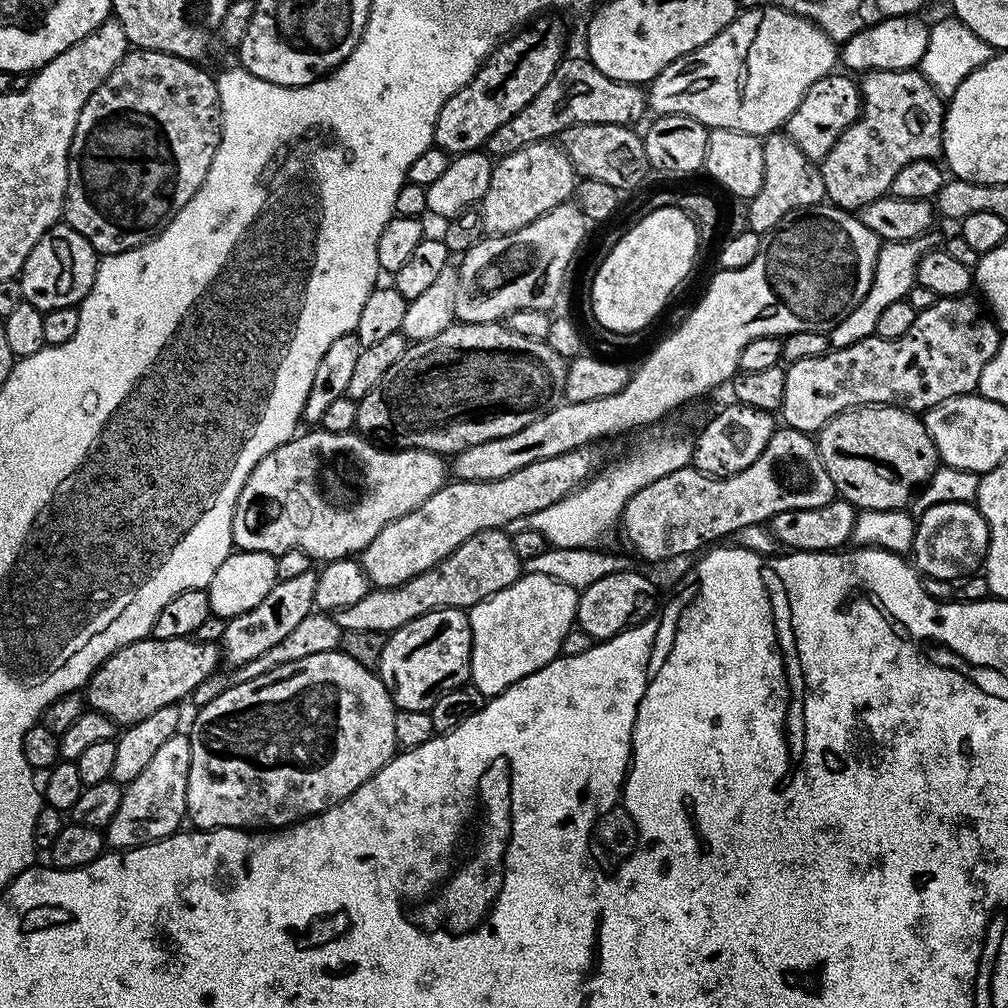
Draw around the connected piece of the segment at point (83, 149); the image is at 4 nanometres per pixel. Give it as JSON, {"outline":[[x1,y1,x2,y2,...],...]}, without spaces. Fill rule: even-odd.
{"outline":[[133,47,121,58,118,66,114,66,114,70,110,70,110,74,102,82,102,86,98,86,98,90,94,90,94,94,90,94,86,106,82,106,82,114,78,114,78,126,74,130,74,138,68,151,68,181,66,182,62,220,74,230,78,230,78,234,85,236,97,254,113,256,119,252,136,248,139,244,144,244,147,240,152,239,168,226,174,218,174,214,178,214,178,210,182,210,182,206,186,206,186,202,190,202,190,198,194,198,194,194,202,186,202,182,210,170,210,162,214,162,214,154,220,145,221,123,216,76,200,67,204,66,191,60,183,60,174,54]]}

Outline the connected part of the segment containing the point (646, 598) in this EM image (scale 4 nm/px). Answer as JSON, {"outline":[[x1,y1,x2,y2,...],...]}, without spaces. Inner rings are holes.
{"outline":[[636,570,606,574,577,595,575,627,586,630,593,641,599,642,614,638,619,632,653,619,657,612,656,584,650,577,643,576]]}

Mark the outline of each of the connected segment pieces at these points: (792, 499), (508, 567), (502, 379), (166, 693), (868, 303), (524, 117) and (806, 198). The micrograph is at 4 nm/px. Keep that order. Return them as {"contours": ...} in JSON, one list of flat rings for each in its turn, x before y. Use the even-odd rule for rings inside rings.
{"contours":[[[780,426,770,442,766,442,766,450,762,450,758,459,738,474,717,478,702,474,689,466,674,470,674,474,666,474,666,478,650,482,650,486,642,486,642,490,638,490,638,494,634,494,626,502,618,528,621,533,624,531,629,546,642,559,672,560,675,556,688,556,696,551,699,553,723,541,720,540,723,536,728,536,739,528,748,528,763,520,764,523,771,521,772,517,786,510,814,510,818,506,826,506,826,502,830,502,835,496,836,487,834,482,830,482,830,474,826,474,826,466,822,466,815,439,809,433]],[[504,528,482,530,458,550,454,550,442,562,430,566,422,574,410,578,393,588,373,587,354,606,346,606,346,610,338,610,334,617,342,632,350,630,378,630,390,634,406,622,414,622,414,618,422,618,422,614,430,614,439,608,462,608,471,610,478,602,506,590,519,580,522,575,522,556,516,553,516,544]],[[453,322,449,328,442,330,442,334,438,334,435,338,409,343,407,352,402,358,398,358,398,362,394,362,394,366,390,366,390,370,382,378,382,382,378,382,378,386,374,386,374,390,370,390,370,394,366,394,357,403,358,418,355,431,373,442,391,446,396,450,413,448,419,452,435,452,441,458,452,458,456,453,466,450,470,446,490,442,494,438,506,438,506,434,518,434,518,430,522,430,522,426,530,426,530,422,542,418,542,414,546,414,551,408,556,407,561,403,564,394,568,366,569,361,565,357,559,356,548,345,547,340,535,340,534,338,526,338,522,334,514,334,514,330,510,330,507,323,461,324]],[[145,638,122,646,100,663,86,685,86,704,91,711,109,716,117,726,127,726,150,718,162,706,187,701,202,682,216,675,222,664,220,644,198,642,195,638,153,640]],[[907,240,906,242,884,242,881,243,878,250,878,262,874,266,874,278,870,282,870,290,862,302,842,322,838,322,832,327,830,333,830,344,833,349,845,348,859,340,865,340,866,337,873,335,878,322,878,314,886,310,886,306,907,297,908,291,916,283,916,268,920,265,922,255,922,246,920,240]],[[583,55,571,56,560,61,554,74,550,74,550,82,546,82,546,86,542,86,542,90,538,90,538,94,534,94,534,98,510,118,510,122,498,126,498,130,490,134,486,145,489,156,509,156,531,144,551,141,575,124,639,125,644,112,649,111,647,91,641,85,602,74,602,70]],[[783,131,774,132,770,136,763,137,762,146,762,190,754,194,752,199,747,201,748,224,747,231,766,233,790,210,798,210,806,206,814,206,825,199,824,187,822,186,822,174,817,161,806,158,798,146]]]}

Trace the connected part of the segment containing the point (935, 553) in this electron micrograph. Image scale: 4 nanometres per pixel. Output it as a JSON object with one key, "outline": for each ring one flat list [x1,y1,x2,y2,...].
{"outline":[[975,503,970,504,940,504,937,508,931,508,926,510,919,518,916,520,916,533,914,534,914,542,912,543,912,550,910,553,911,559,916,559,916,564,925,573,925,577,931,578,933,580,947,580,949,582,955,582,963,577,971,576,977,571,984,563,984,556,988,553,988,527,986,522,982,518,980,509,976,507]]}

